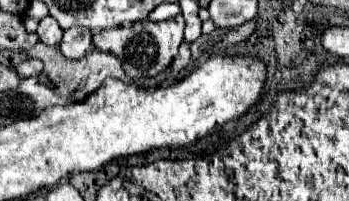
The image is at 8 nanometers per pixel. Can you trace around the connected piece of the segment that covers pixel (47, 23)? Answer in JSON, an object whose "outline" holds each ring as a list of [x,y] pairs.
{"outline":[[[44,17],[40,21],[36,33],[38,33],[40,41],[46,45],[58,45],[62,41],[62,35],[64,35],[62,27],[58,25],[58,21],[54,21],[54,17]]]}

